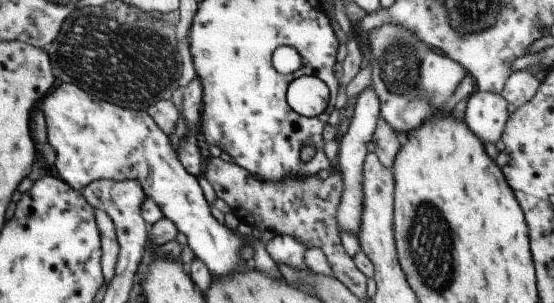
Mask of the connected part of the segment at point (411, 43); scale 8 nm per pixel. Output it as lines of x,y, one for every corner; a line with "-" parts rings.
383,24
379,28
373,28
368,32
367,40
368,53
371,56
368,62
371,67
371,86
377,94
377,100
379,100
380,116
399,139
402,139
405,132
419,128
435,112
440,112
445,100
455,92
461,78
467,74
458,62
455,62
451,57
434,53
431,46
423,44
419,38
415,37
415,34
407,32
401,26

